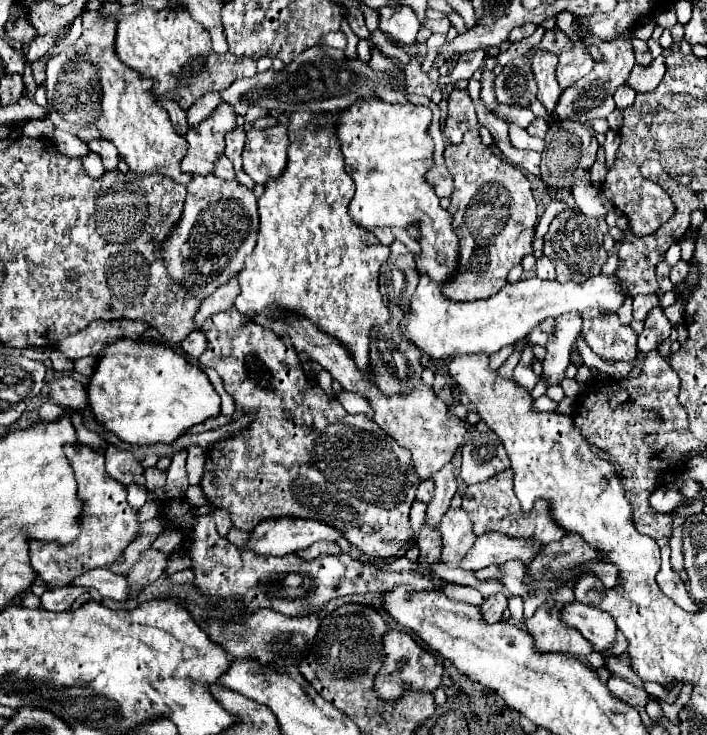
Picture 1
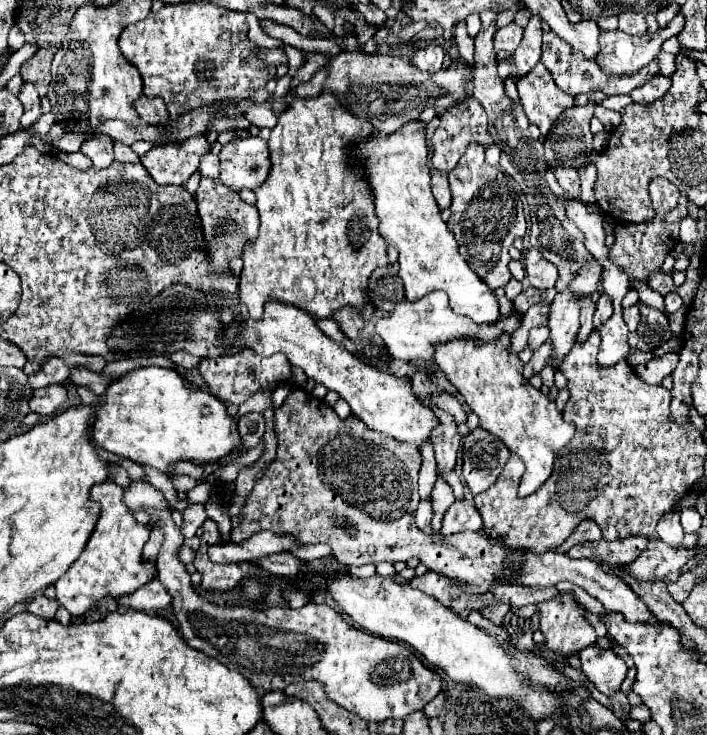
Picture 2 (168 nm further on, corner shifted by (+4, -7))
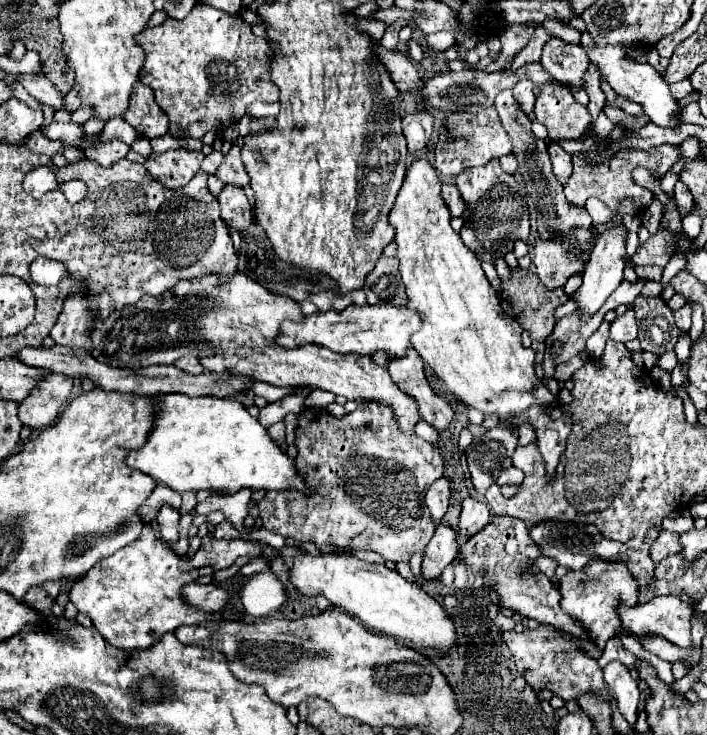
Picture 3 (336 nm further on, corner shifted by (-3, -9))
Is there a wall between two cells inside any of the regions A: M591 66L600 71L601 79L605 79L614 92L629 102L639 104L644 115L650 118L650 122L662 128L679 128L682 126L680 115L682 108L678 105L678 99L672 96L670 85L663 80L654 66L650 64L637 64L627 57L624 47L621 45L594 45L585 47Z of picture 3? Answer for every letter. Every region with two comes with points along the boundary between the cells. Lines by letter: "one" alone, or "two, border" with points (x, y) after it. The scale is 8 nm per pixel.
A: one

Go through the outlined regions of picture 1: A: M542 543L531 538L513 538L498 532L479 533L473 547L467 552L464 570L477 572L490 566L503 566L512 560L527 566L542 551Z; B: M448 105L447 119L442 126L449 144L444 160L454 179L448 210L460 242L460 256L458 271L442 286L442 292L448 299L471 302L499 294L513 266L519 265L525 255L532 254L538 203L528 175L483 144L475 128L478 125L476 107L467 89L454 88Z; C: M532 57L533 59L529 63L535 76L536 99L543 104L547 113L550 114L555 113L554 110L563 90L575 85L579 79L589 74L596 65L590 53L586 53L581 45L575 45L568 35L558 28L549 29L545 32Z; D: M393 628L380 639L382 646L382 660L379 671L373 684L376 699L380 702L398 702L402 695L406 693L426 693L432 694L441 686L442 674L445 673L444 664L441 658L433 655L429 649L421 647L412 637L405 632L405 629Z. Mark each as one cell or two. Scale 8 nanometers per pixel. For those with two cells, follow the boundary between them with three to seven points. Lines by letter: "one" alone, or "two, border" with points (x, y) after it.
A: one
B: two, border (475, 128), (468, 129), (463, 134), (459, 144), (449, 145)
C: two, border (537, 50), (548, 50), (555, 56), (557, 59), (555, 76), (558, 84), (563, 89)
D: one

